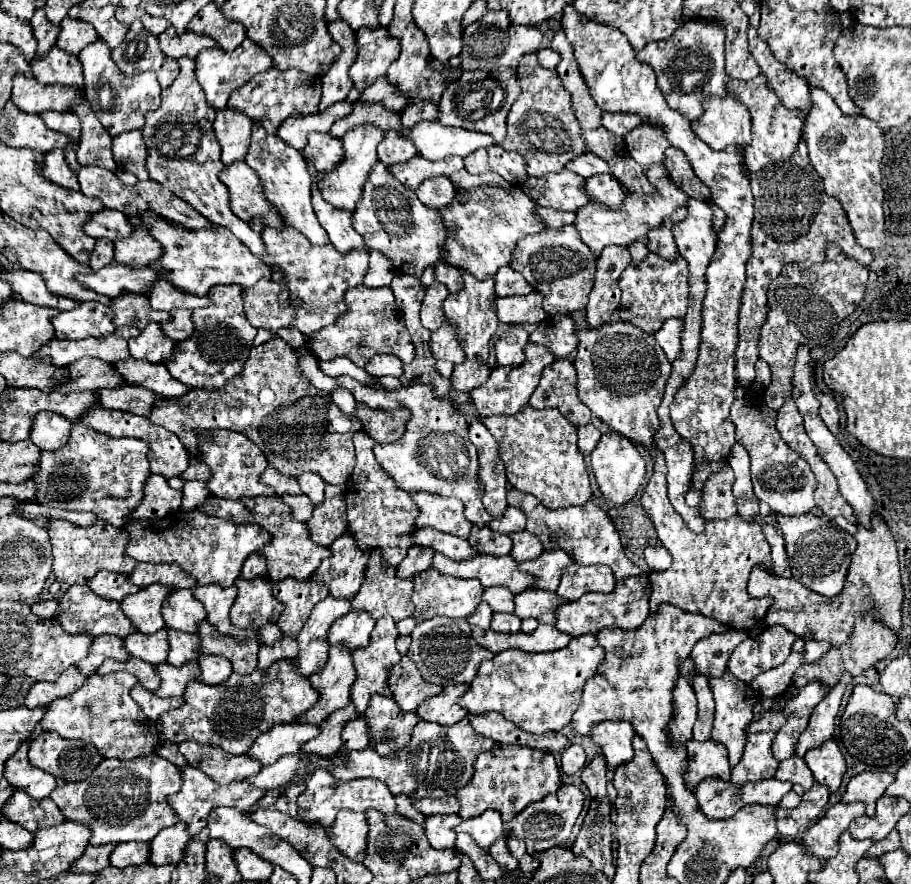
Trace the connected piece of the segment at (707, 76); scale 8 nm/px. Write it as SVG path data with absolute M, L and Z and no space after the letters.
M688 22L676 30L668 40L650 42L636 56L654 68L658 78L658 88L662 92L662 74L670 76L666 86L666 102L672 110L678 110L688 120L702 116L704 96L724 96L726 94L726 72L724 72L724 38L726 30L708 26L702 22Z

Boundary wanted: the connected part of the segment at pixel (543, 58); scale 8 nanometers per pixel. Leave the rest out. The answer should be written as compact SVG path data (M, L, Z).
M552 48L538 50L538 62L540 62L544 68L554 68L554 66L560 62L560 54L556 54Z

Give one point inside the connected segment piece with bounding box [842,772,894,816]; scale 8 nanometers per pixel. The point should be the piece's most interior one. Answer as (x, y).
(867, 787)

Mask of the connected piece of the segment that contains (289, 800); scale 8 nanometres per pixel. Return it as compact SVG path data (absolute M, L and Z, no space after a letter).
M292 784L288 788L284 788L284 794L280 794L280 798L276 800L276 810L288 814L288 816L294 816L296 820L300 820L298 816L298 802L296 798L304 792L304 784Z

